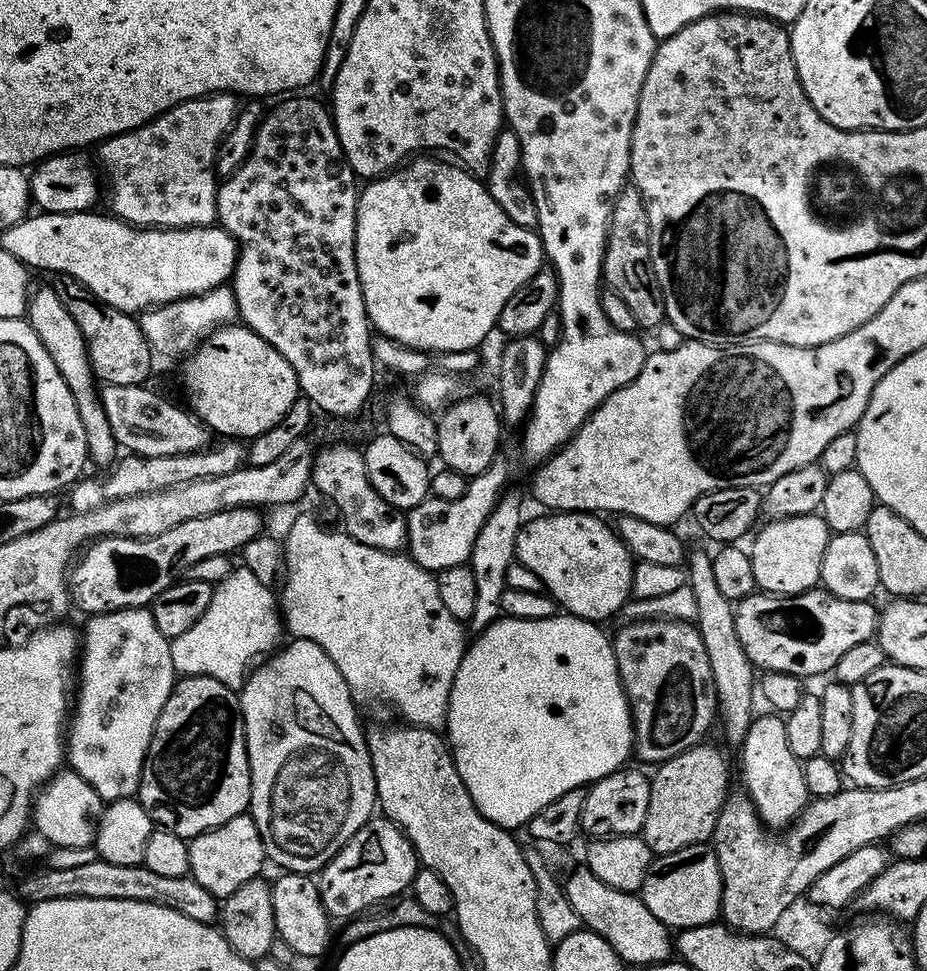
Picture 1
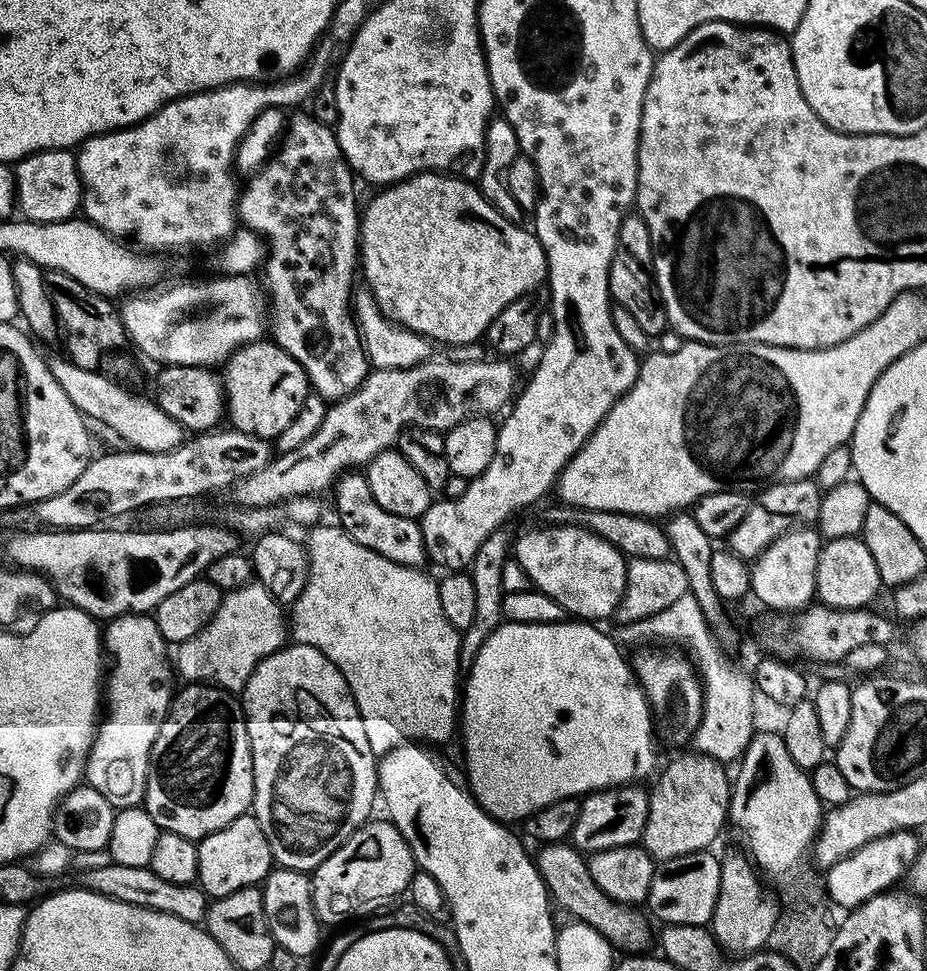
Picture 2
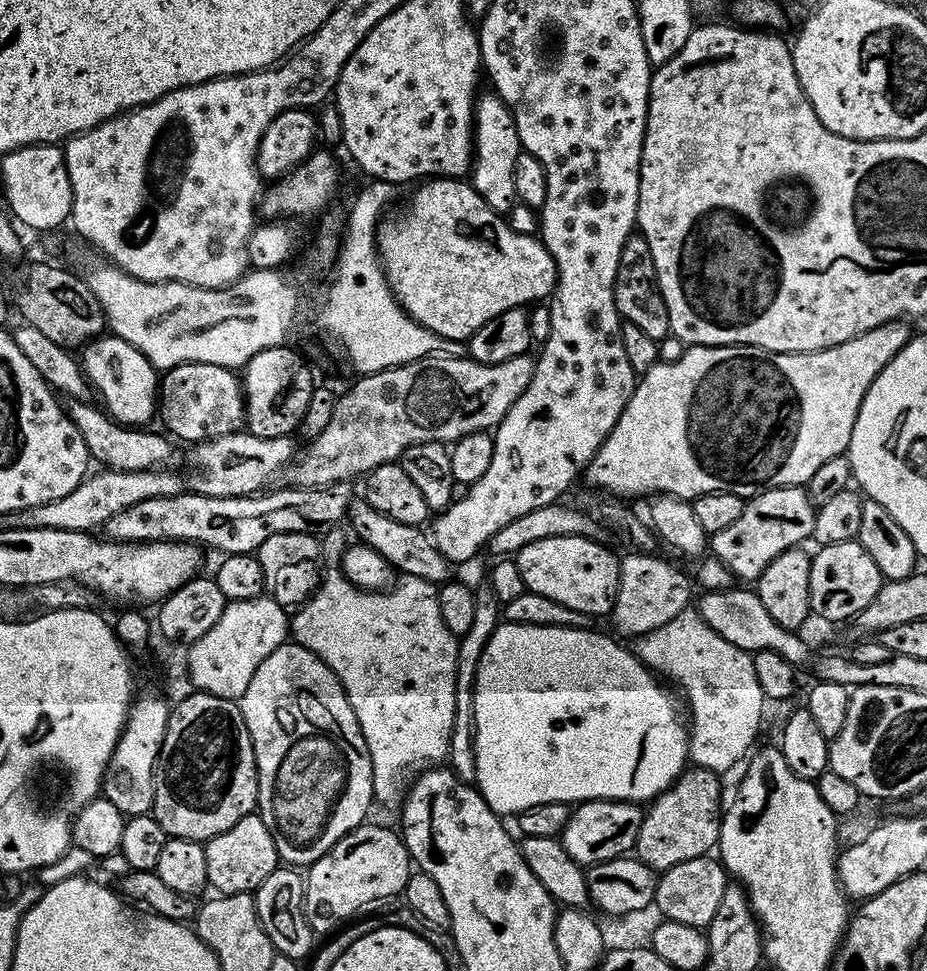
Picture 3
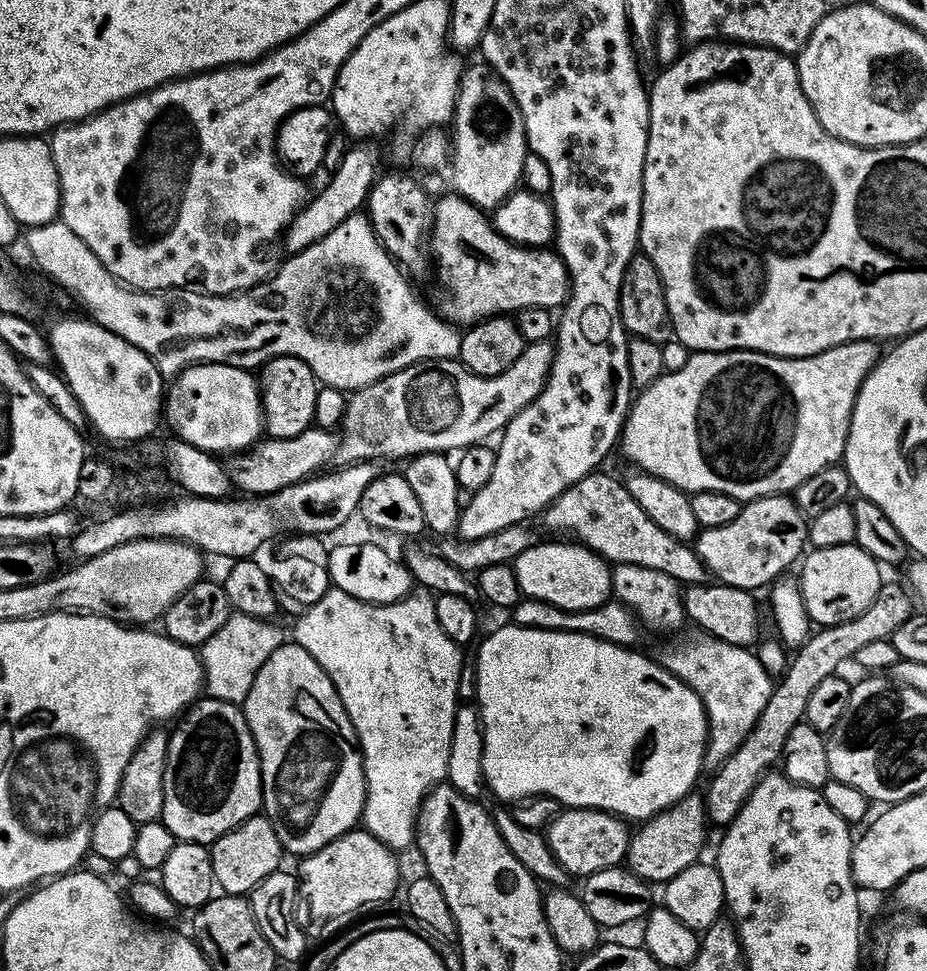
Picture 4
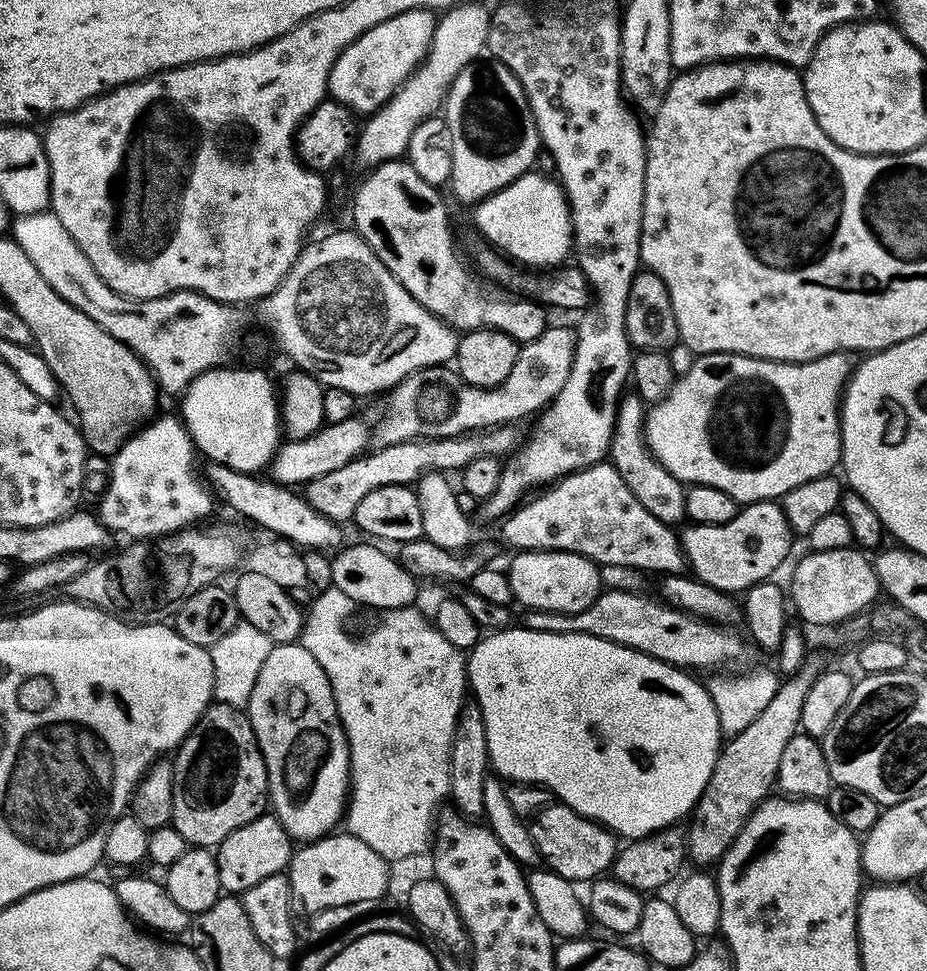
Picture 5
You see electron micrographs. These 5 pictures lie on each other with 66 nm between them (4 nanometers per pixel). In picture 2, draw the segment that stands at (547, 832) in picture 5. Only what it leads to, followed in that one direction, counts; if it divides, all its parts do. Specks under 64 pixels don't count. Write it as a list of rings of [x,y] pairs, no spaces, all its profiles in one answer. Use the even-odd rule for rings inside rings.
[[[639,783],[621,784],[614,788],[602,788],[599,792],[589,792],[580,800],[580,809],[578,810],[578,822],[574,822],[574,830],[570,837],[571,843],[579,852],[591,854],[601,852],[602,850],[614,850],[622,846],[631,844],[639,845],[644,839],[646,830],[646,818],[650,810],[648,801],[649,789],[639,788]]]

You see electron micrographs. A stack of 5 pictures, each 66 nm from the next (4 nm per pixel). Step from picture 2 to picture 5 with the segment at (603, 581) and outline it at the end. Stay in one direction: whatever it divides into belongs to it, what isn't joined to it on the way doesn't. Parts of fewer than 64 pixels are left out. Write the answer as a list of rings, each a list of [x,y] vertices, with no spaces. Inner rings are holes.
[[[517,551],[512,565],[506,568],[508,581],[512,587],[515,603],[521,604],[521,609],[537,612],[581,612],[586,610],[600,595],[600,569],[594,560],[588,560],[573,552],[522,552]]]

